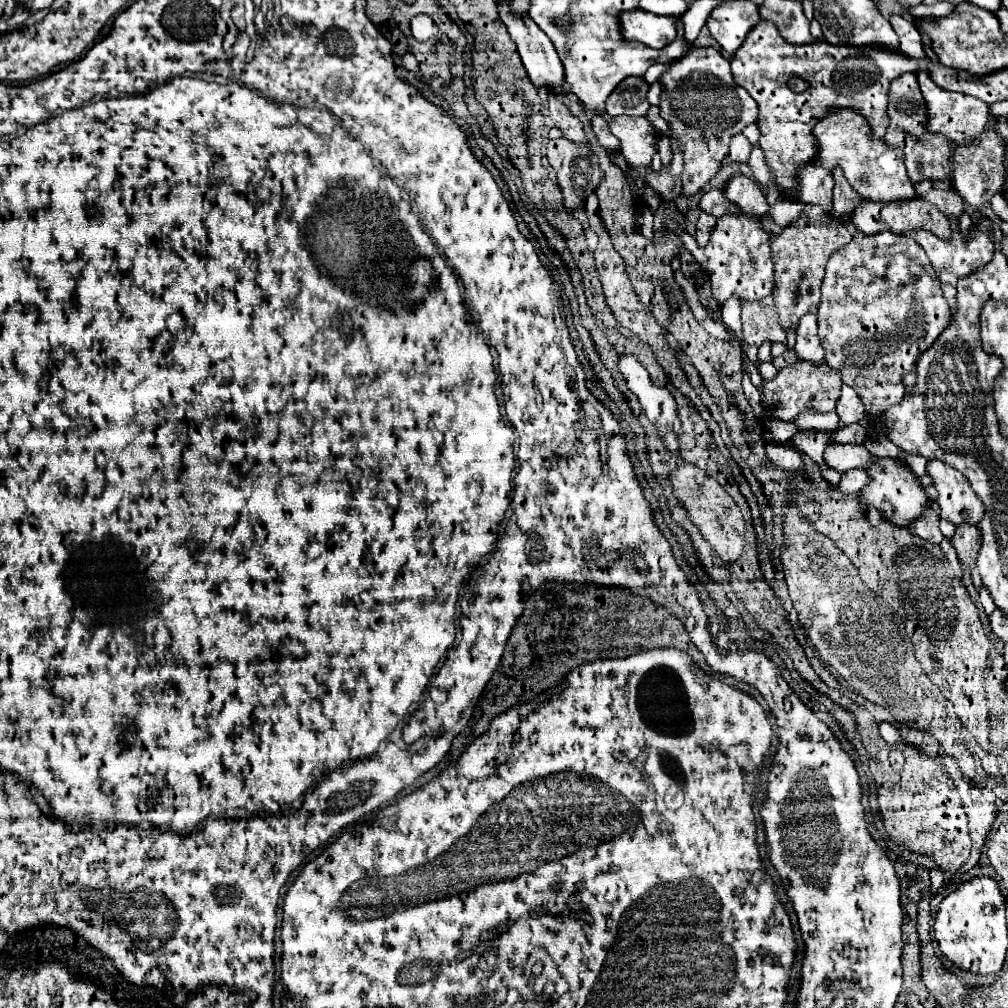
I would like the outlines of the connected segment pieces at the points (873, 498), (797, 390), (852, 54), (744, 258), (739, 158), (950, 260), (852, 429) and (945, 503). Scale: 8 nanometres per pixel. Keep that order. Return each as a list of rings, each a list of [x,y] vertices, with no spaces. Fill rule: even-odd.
[[[878,458],[870,468],[870,482],[860,490],[860,506],[866,508],[876,508],[882,512],[884,518],[894,522],[896,526],[910,526],[930,504],[924,488],[916,482],[914,474],[900,462],[892,458]]]
[[[796,362],[792,366],[780,368],[778,376],[774,380],[766,380],[764,384],[764,398],[762,402],[768,408],[768,414],[772,418],[792,422],[794,416],[804,408],[816,408],[818,412],[830,412],[836,406],[836,400],[840,396],[842,376],[838,370],[830,368],[828,364],[810,364],[810,362]]]
[[[760,22],[748,32],[732,60],[734,82],[748,90],[760,110],[756,124],[762,136],[758,144],[776,176],[776,184],[782,192],[792,196],[796,194],[796,170],[816,158],[812,124],[820,120],[824,110],[830,106],[852,106],[868,120],[874,136],[884,136],[890,124],[886,114],[890,82],[906,72],[918,74],[918,70],[918,62],[902,50],[890,50],[884,46],[834,46],[826,40],[790,44],[766,22]],[[792,76],[808,82],[808,90],[802,94],[792,92],[788,88]]]
[[[746,212],[724,214],[718,218],[716,226],[710,232],[710,242],[706,248],[700,248],[687,231],[673,218],[665,217],[670,229],[680,236],[684,246],[692,250],[694,258],[702,264],[702,268],[710,274],[712,296],[716,300],[726,300],[732,294],[738,294],[742,300],[762,300],[774,290],[774,266],[770,256],[770,232],[764,228],[764,220],[760,216],[750,216]]]
[[[736,134],[732,138],[732,142],[730,142],[730,154],[728,154],[730,160],[734,160],[734,162],[746,162],[748,156],[750,156],[750,152],[752,152],[750,140],[746,140],[744,134]]]
[[[950,216],[950,230],[952,230],[952,236],[948,240],[942,240],[938,236],[934,236],[932,232],[928,230],[914,230],[914,240],[924,248],[924,252],[928,254],[930,258],[930,264],[934,266],[934,270],[938,272],[938,278],[942,284],[952,284],[956,286],[958,284],[958,278],[964,278],[968,274],[972,274],[976,268],[980,266],[986,266],[994,252],[996,252],[996,244],[994,244],[994,238],[992,238],[992,220],[988,216],[980,216],[978,222],[974,222],[970,226],[970,232],[968,232],[968,238],[960,232],[960,220]]]
[[[850,424],[834,434],[834,442],[842,442],[842,444],[864,444],[866,440],[868,440],[868,432],[860,424]]]
[[[930,460],[926,464],[926,474],[932,478],[932,488],[936,490],[940,518],[946,518],[956,526],[962,524],[964,518],[970,518],[972,524],[980,522],[980,516],[984,516],[984,504],[976,492],[972,492],[968,478],[950,466],[944,466],[940,460]]]

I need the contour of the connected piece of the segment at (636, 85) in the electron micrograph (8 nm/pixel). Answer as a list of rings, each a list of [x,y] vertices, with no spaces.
[[[628,76],[624,78],[616,90],[606,100],[606,114],[608,116],[646,116],[646,110],[650,108],[646,94],[650,84],[644,80],[644,76]]]

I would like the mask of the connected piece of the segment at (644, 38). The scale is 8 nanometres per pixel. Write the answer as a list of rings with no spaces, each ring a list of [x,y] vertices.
[[[636,10],[636,12],[624,12],[620,20],[624,20],[624,36],[628,36],[628,40],[640,40],[642,44],[654,50],[662,50],[676,38],[678,34],[676,24],[680,18],[652,16],[652,12]]]

